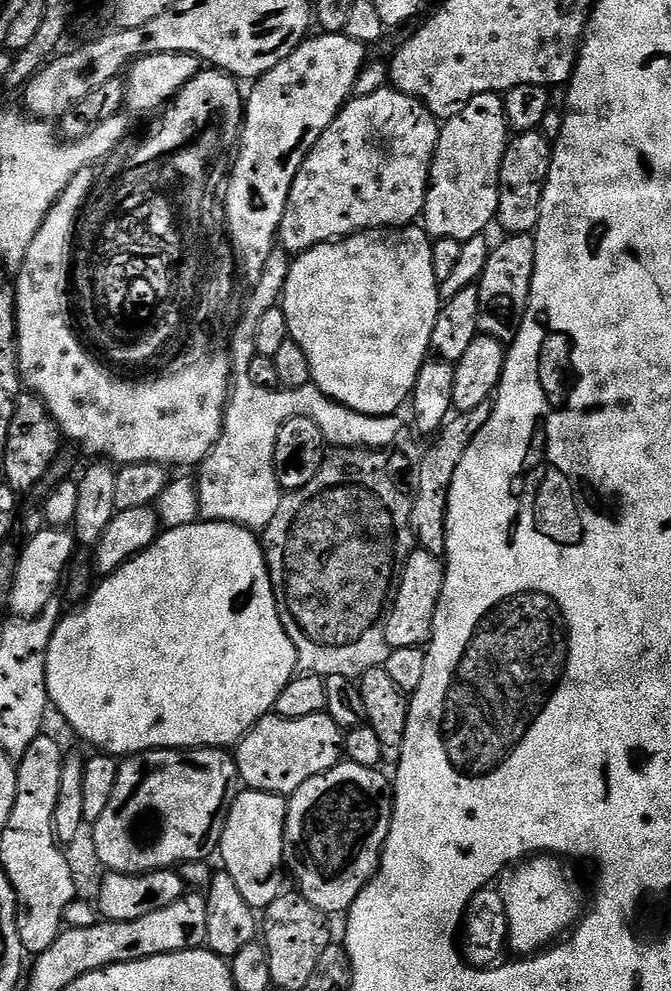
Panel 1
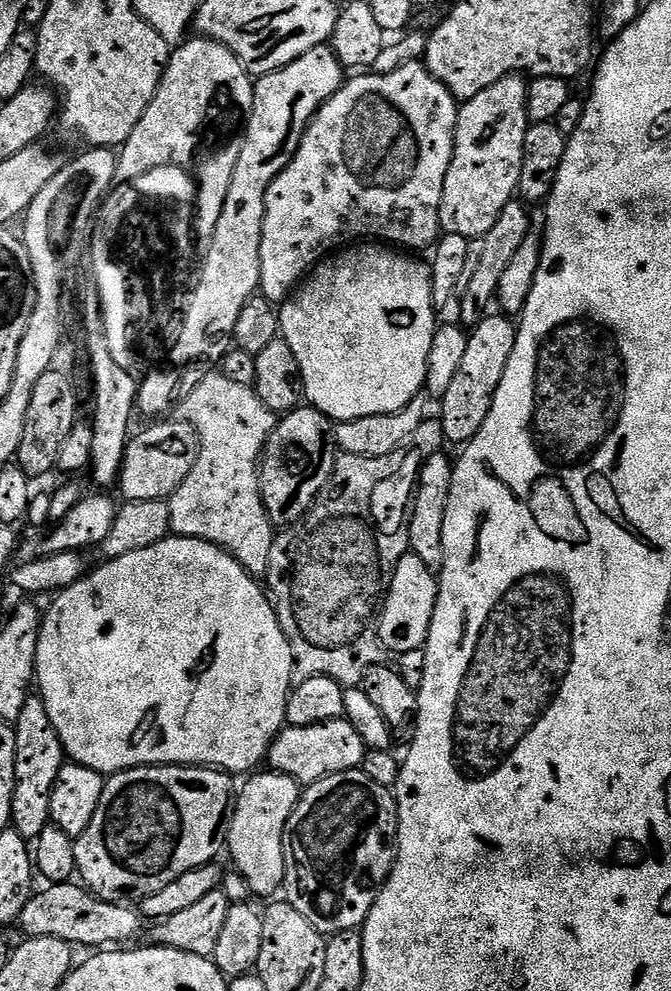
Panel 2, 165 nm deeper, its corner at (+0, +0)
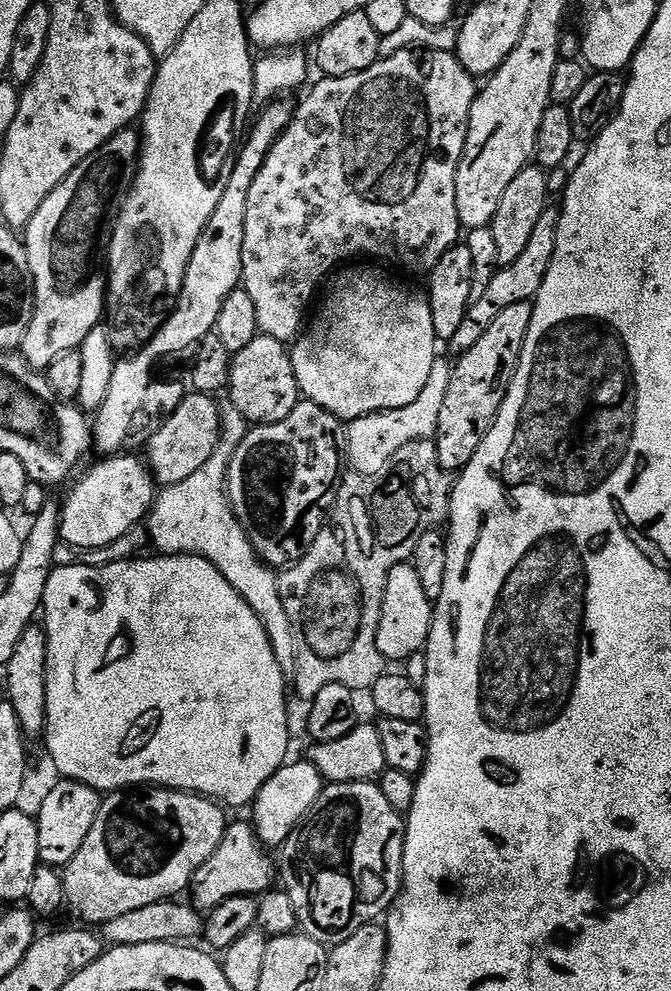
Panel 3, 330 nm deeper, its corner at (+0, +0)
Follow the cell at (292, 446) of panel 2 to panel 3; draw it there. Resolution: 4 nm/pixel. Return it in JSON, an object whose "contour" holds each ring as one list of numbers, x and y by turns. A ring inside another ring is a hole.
{"contour":[[301,399,282,422,253,427,242,438,238,450,234,450,228,467,228,501,254,550,272,568,283,570,290,564,297,564,306,550,310,550,324,525,329,523,336,504,336,490,346,468,345,435,345,421,312,400]]}

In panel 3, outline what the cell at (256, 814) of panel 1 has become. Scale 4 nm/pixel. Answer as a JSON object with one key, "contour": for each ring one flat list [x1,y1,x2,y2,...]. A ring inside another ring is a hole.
{"contour":[[311,762,292,763,285,763,283,768,273,774,266,782,266,786,262,786,262,790,256,795,250,808,250,813,252,812,250,820,256,829,257,838,261,844,272,850,279,849,286,842,286,838,290,838,294,826,298,826,298,822,302,822,310,806,314,806,318,794,324,789,326,783]]}

